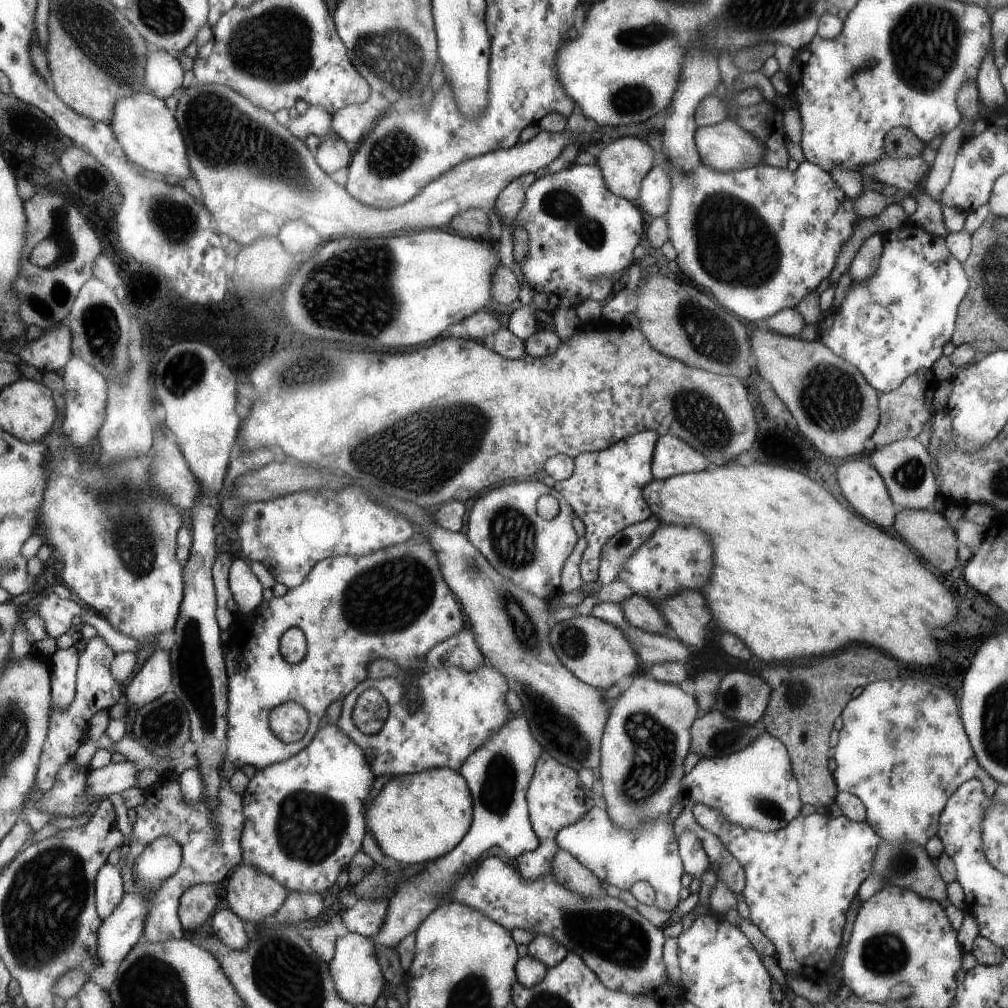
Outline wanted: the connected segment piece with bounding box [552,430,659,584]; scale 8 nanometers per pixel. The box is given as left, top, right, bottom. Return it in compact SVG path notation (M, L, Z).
M646 430L614 442L607 448L576 454L572 458L573 472L566 479L553 483L552 487L568 499L574 514L584 524L586 547L579 562L583 584L597 580L597 566L601 560L599 554L613 536L652 516L642 489L653 479L652 450L658 440L656 432Z

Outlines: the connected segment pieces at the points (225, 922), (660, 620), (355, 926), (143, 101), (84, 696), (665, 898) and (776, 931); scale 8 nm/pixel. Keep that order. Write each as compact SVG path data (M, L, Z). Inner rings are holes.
M230 906L220 909L212 917L213 932L229 948L237 950L247 949L250 943L245 923Z
M631 593L630 597L619 601L626 621L640 631L653 634L671 635L662 614L645 597Z
M358 898L354 906L346 909L341 918L351 933L359 933L366 937L375 936L384 926L388 903L386 898Z
M149 90L123 97L115 105L112 129L126 155L135 164L158 172L171 181L193 177L190 167L188 146L182 133L176 111L169 110L164 99L160 99Z
M100 635L87 642L84 651L80 654L75 700L65 710L53 708L52 704L51 714L54 718L36 774L37 793L44 793L53 788L60 770L73 760L83 741L89 739L89 726L93 726L93 718L97 718L97 712L108 710L125 694L121 682L115 678L112 671L112 662L116 656L117 653Z
M592 807L573 826L560 828L555 836L556 845L572 854L601 882L607 882L621 890L628 890L635 881L648 882L656 893L653 905L669 912L681 901L679 890L682 887L680 881L684 863L672 822L667 824L666 819L667 815L660 815L656 819L640 821L633 831L626 831L612 822L605 809Z
M706 804L693 805L692 814L702 827L717 835L743 867L746 879L741 893L749 909L750 922L772 942L780 970L797 978L823 980L823 976L831 972L829 964L839 946L847 906L855 898L861 880L871 872L881 839L876 831L865 820L857 822L843 815L834 818L817 812L808 816L797 815L776 831L758 831L731 824L722 817L719 809Z

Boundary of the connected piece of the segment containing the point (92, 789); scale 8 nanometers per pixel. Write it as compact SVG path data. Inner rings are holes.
M129 760L93 769L88 772L87 795L101 797L115 792L122 793L135 786L139 771L138 766Z

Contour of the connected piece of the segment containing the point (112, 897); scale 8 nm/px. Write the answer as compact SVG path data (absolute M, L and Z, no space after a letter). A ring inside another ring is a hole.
M105 865L96 880L96 903L102 920L119 906L126 893L124 876L118 866Z

